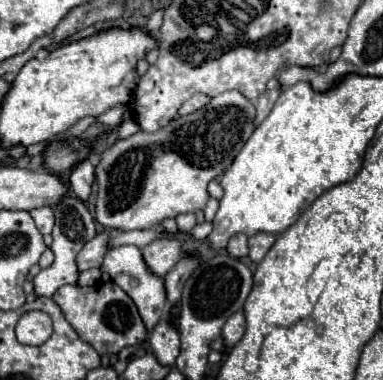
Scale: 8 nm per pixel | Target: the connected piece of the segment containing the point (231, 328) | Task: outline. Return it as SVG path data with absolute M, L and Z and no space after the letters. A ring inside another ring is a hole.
M239 310L223 326L223 338L225 338L227 348L235 346L243 334L245 334L245 316L243 316L243 310Z

